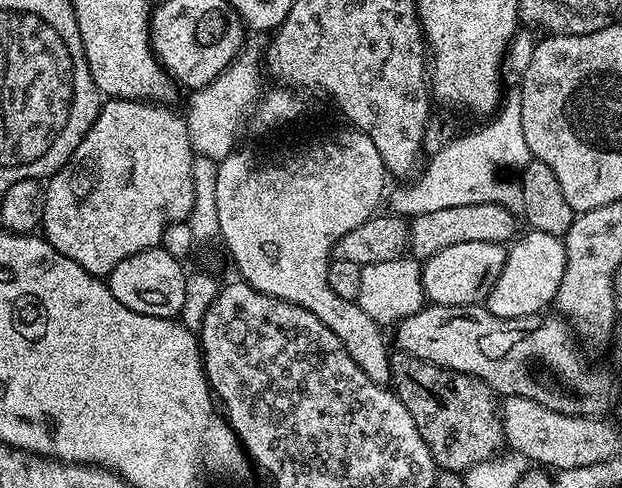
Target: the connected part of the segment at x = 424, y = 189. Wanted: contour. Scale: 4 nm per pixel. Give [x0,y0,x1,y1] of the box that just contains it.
[389,86,532,218]

